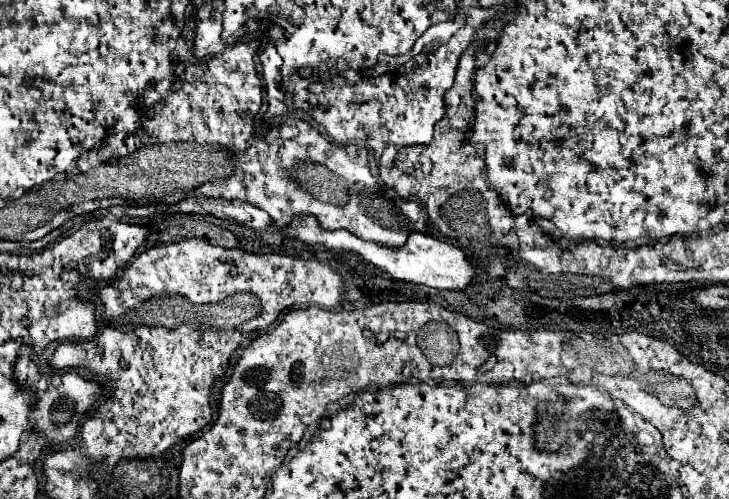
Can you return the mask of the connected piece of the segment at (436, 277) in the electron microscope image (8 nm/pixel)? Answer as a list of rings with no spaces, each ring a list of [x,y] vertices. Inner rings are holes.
[[[419,232],[411,234],[407,244],[401,246],[399,250],[387,250],[374,242],[359,238],[357,254],[364,260],[375,264],[379,270],[391,274],[395,280],[405,280],[405,282],[441,288],[441,290],[465,290],[477,278],[473,264],[469,262],[469,258],[465,256],[465,252],[461,248],[441,242],[427,234],[419,234]]]

